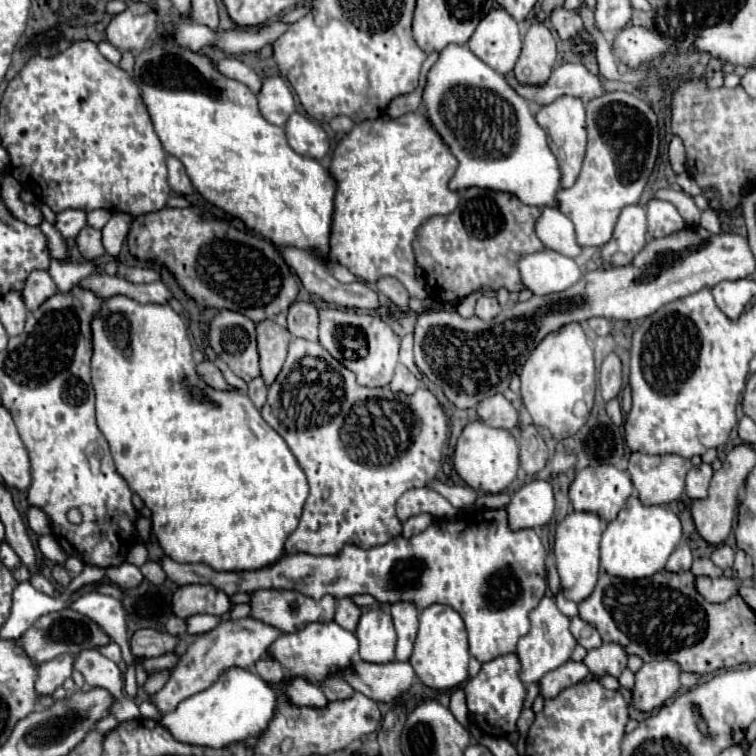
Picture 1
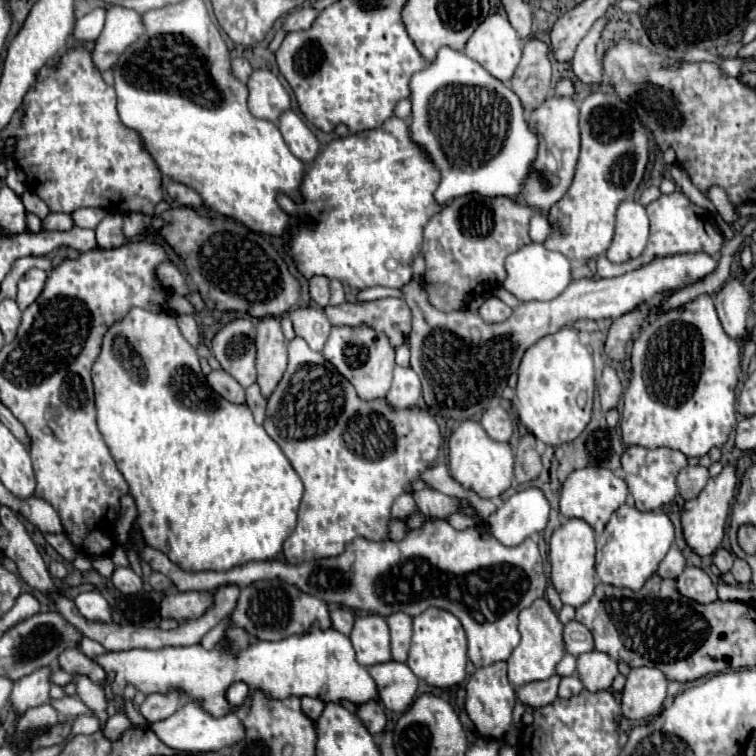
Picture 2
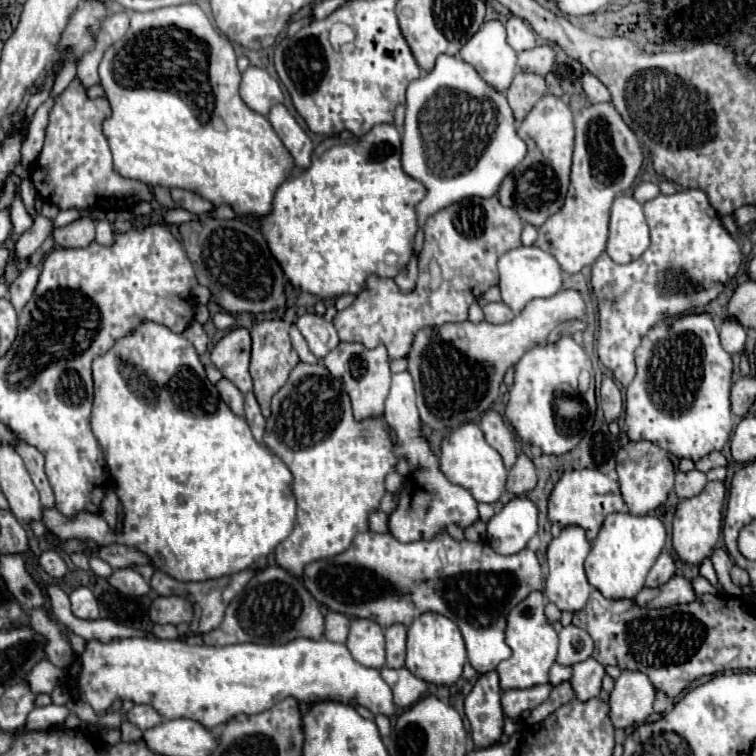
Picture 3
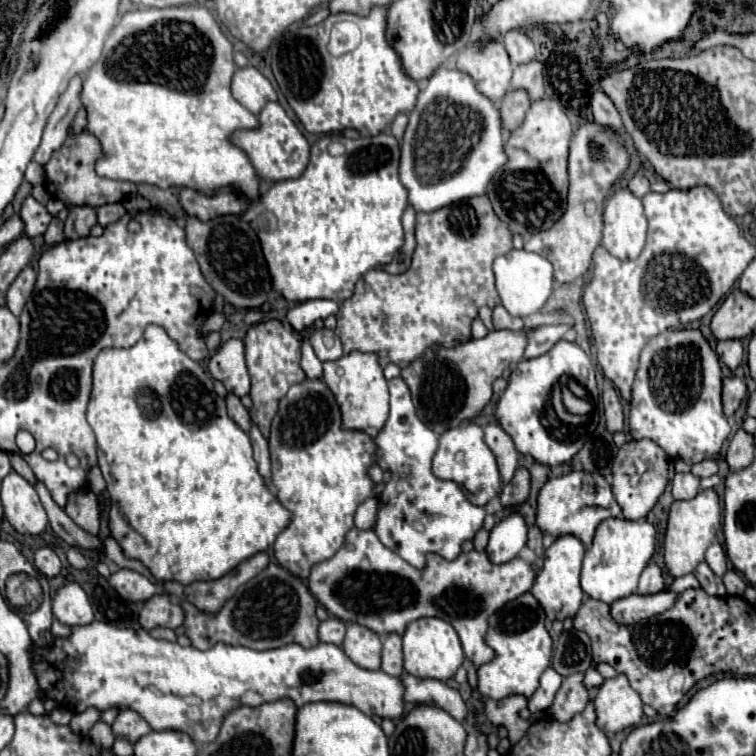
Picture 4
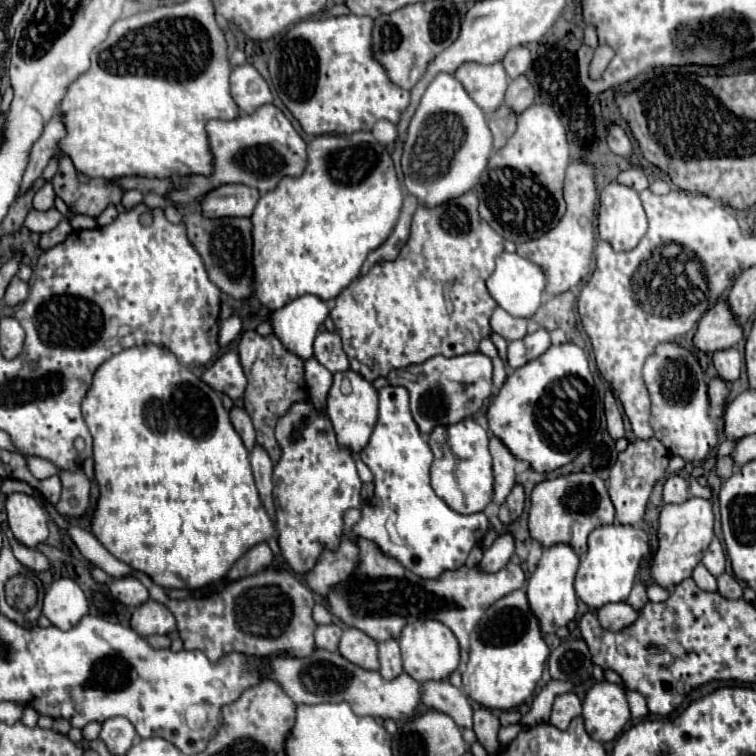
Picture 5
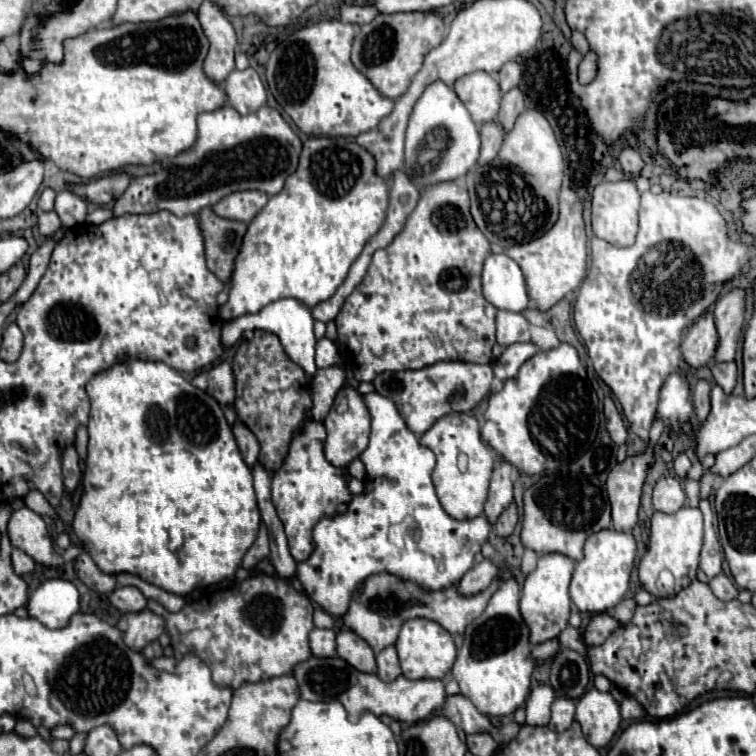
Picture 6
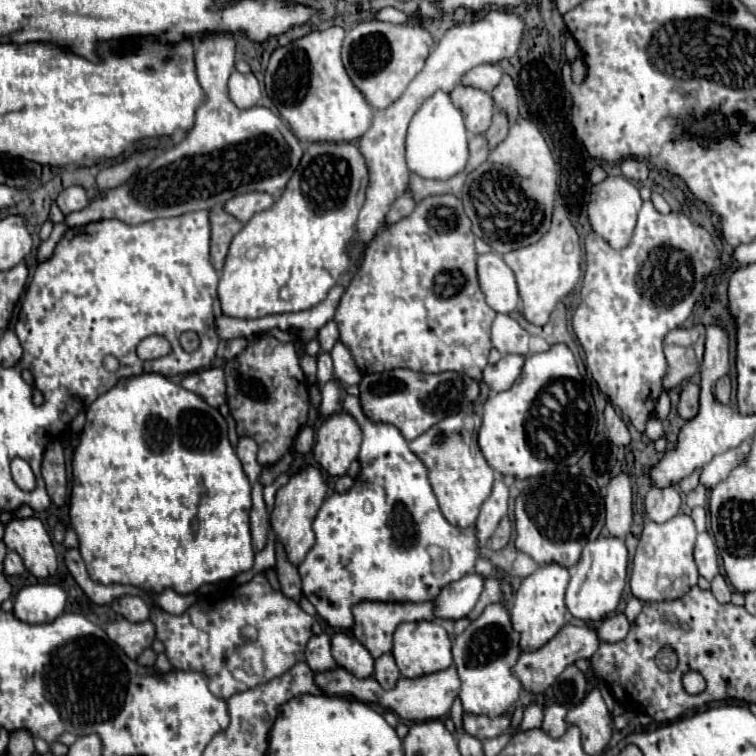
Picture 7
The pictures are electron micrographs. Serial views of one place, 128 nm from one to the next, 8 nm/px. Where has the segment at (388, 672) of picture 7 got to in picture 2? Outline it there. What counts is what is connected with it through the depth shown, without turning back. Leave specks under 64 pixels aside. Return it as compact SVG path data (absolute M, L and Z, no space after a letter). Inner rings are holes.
M396 612L386 618L390 628L390 644L392 644L392 660L406 662L410 638L412 638L412 618L404 616L404 612Z

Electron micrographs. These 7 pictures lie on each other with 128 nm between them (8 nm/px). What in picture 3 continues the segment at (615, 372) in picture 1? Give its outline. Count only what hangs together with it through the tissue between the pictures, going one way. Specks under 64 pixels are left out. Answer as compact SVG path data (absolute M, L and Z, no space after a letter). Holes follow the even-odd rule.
M604 378L600 396L602 396L602 408L604 408L606 422L608 424L616 422L622 412L622 392L620 392L618 384L612 378Z

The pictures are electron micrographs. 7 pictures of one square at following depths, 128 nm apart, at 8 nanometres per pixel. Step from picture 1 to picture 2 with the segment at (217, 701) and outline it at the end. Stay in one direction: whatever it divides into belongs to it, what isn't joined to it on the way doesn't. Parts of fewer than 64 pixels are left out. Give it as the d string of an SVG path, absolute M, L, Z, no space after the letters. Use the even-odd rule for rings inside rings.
M238 682L238 684L232 684L230 688L228 688L228 694L226 694L226 698L228 698L228 702L230 702L230 706L232 706L232 712L236 712L236 710L240 710L246 702L248 702L248 686L246 684L242 684L242 682ZM186 702L170 718L152 724L150 730L166 746L170 746L174 750L184 750L184 752L218 752L222 748L232 746L236 740L244 738L244 728L240 724L240 716L238 714L228 714L228 716L222 716L222 718L212 718L196 702Z

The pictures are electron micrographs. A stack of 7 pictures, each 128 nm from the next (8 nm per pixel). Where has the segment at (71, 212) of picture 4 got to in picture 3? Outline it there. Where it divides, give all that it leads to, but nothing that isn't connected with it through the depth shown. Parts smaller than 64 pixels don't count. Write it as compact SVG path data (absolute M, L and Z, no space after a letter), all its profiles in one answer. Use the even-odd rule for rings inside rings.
M82 216L78 220L74 220L68 226L56 228L54 230L54 240L56 244L60 244L62 248L80 248L80 246L88 246L94 240L94 220L90 220L88 216Z

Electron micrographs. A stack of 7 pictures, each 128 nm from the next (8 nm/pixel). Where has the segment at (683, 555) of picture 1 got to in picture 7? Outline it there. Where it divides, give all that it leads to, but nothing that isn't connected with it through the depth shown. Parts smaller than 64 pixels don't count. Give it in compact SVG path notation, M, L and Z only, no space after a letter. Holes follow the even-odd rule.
M614 614L614 616L608 616L606 620L602 620L602 624L598 626L598 638L600 638L600 642L616 644L616 642L624 640L628 630L630 630L630 624L628 624L626 616Z

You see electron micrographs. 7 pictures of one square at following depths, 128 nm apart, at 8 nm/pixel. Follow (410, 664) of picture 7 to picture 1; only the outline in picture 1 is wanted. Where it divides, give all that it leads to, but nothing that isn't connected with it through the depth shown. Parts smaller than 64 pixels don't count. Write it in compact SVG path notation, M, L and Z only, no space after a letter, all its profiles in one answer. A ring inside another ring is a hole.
M432 604L418 616L418 636L414 642L414 652L410 664L422 684L436 690L450 690L468 680L468 638L466 626L460 614L444 604Z

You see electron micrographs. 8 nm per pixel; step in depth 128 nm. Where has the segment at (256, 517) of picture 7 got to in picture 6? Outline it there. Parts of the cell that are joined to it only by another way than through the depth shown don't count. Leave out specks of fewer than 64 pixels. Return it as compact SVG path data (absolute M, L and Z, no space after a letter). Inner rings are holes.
M262 522L260 530L258 530L258 536L256 536L256 542L248 548L248 552L246 552L244 560L242 560L242 566L244 568L256 566L260 560L268 558L268 552L270 552L270 548L268 548L268 530L266 530L266 524Z

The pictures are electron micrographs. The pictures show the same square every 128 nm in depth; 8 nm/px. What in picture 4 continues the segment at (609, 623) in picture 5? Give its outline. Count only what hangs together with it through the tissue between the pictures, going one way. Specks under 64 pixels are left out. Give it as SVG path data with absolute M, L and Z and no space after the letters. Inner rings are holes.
M658 592L652 596L638 596L630 594L626 598L620 598L610 604L610 614L618 624L636 624L640 620L646 620L650 616L656 616L664 610L668 610L676 600L676 594L672 592Z

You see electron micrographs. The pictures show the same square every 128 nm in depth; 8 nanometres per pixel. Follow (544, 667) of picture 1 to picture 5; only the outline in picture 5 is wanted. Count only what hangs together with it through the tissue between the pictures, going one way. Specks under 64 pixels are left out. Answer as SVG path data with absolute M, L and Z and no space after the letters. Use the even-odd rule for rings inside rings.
M518 588L496 600L470 634L470 652L462 672L462 690L468 698L488 710L514 710L534 696L548 654L538 620L528 608L526 592Z

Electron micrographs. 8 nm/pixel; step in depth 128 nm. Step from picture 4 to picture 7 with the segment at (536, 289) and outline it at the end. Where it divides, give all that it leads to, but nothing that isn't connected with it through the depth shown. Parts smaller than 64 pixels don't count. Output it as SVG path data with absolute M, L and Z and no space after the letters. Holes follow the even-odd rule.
M488 252L478 256L478 280L490 308L500 314L510 314L518 308L514 272L506 266L500 254Z

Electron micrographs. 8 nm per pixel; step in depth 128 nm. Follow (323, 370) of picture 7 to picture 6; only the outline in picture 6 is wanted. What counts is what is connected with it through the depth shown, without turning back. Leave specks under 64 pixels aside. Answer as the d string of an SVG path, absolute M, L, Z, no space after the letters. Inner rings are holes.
M328 338L318 340L318 344L316 344L316 366L328 368L328 366L334 366L334 364L340 364L340 354L338 354L336 344Z

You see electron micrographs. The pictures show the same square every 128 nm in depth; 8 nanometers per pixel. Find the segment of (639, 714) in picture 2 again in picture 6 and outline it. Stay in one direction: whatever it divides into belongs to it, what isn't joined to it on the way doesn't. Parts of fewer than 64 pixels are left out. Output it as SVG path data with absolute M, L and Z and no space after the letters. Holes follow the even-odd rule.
M588 690L576 704L574 720L582 726L586 740L594 748L604 748L620 726L620 710L608 692Z

